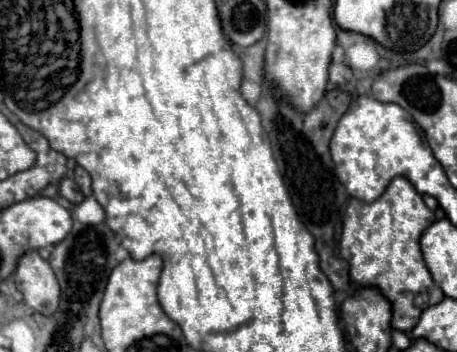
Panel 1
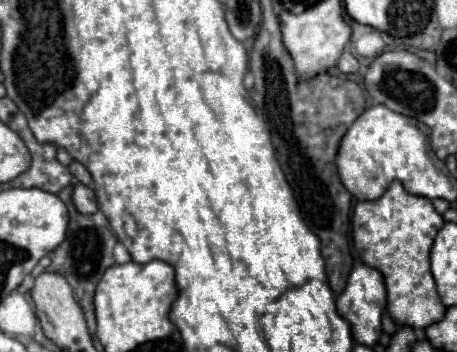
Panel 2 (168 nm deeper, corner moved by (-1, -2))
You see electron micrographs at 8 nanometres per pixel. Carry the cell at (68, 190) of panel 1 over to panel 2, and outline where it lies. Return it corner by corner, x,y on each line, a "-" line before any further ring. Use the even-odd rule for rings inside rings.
77,184
73,188
73,204
75,208
81,212
81,214
93,214
97,212
97,200
95,200
95,194
91,188
87,188
85,184

